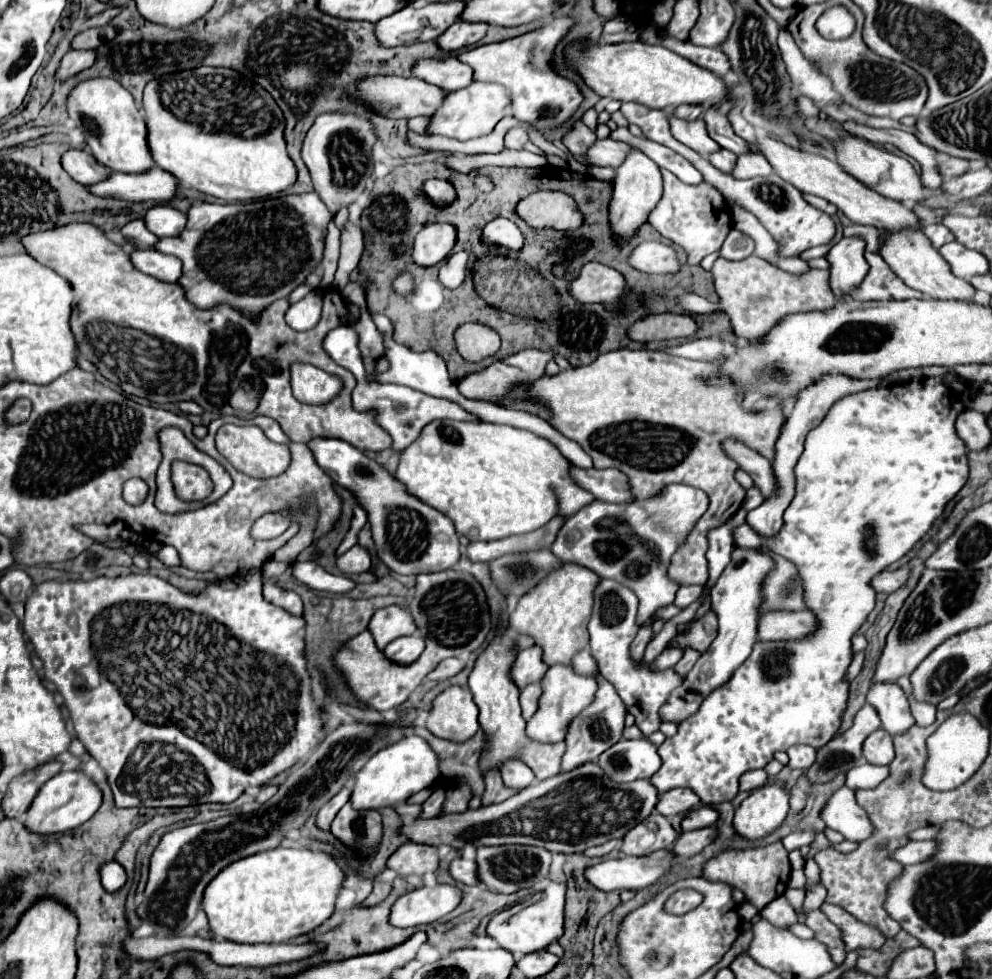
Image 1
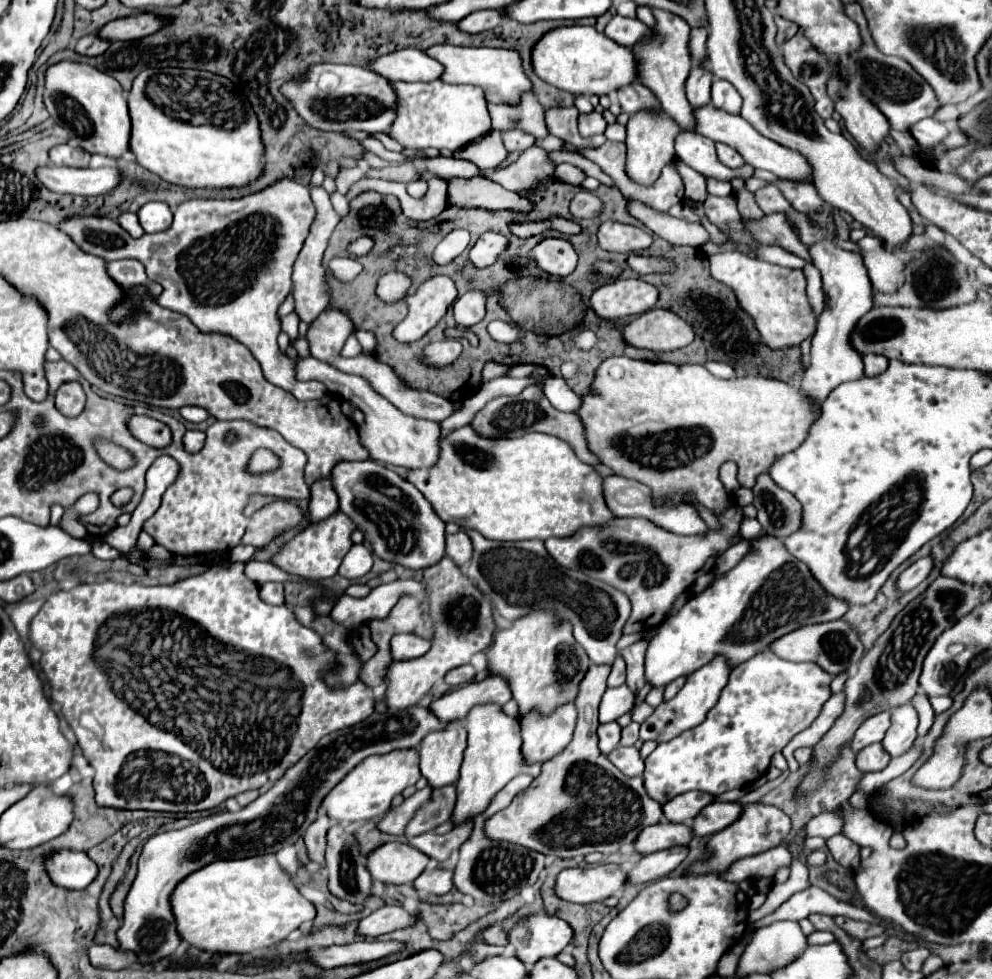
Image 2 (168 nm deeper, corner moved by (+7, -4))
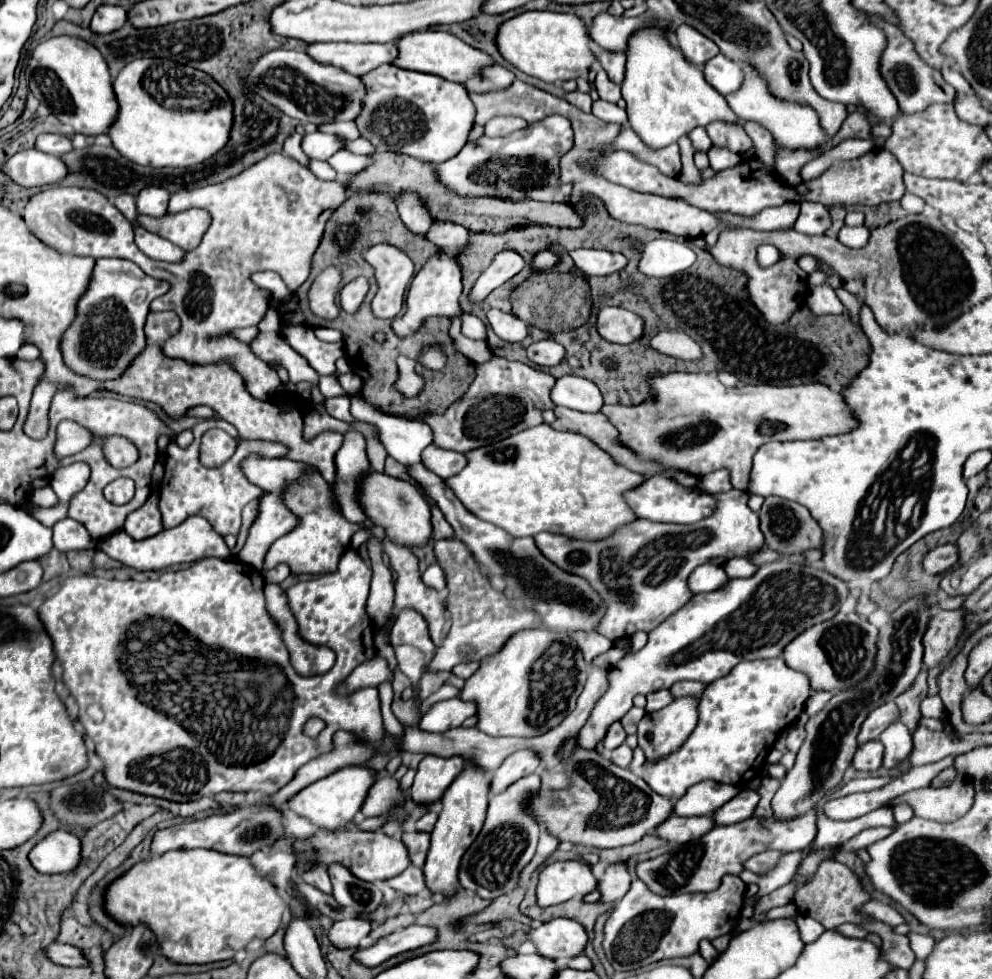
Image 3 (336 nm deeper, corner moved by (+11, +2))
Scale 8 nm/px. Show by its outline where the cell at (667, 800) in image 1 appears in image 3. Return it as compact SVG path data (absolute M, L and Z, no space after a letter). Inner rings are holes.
M713 780L695 784L683 794L683 800L677 800L673 804L673 814L711 816L717 808L721 808L725 802L729 802L737 792L739 792L739 788L735 788L731 784L715 784Z

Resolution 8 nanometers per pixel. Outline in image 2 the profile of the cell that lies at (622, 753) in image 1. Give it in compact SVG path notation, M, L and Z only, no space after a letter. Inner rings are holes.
M625 746L615 748L609 754L609 760L627 776L641 776L643 770L645 770L643 758L639 756L639 750L635 746L631 746L631 748L625 748Z

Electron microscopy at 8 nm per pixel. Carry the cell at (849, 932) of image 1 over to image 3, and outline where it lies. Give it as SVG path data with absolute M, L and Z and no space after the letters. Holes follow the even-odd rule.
M869 900L867 904L863 904L859 912L865 914L865 916L875 918L875 920L879 920L879 922L885 922L885 924L889 924L889 926L903 924L903 916L901 916L897 910L893 910L893 908L887 906L887 904L881 904L881 902L877 902L877 900Z

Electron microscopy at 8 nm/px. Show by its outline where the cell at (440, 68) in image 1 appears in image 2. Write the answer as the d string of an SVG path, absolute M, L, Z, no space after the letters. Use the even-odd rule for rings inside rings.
M403 48L383 54L371 60L369 68L387 80L403 82L431 82L443 72L443 66L439 66L433 58L427 58L427 54L417 48Z

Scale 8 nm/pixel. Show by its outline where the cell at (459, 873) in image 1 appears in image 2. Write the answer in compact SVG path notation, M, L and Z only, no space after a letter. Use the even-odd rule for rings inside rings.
M425 868L417 880L413 882L417 892L429 892L429 894L447 894L453 888L453 872L451 870L439 870L439 868Z

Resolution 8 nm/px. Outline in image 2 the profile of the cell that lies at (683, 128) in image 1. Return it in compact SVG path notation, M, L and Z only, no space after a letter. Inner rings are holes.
M653 10L653 16L655 16L657 24L651 28L651 34L643 36L643 40L637 42L637 46L631 46L631 50L635 52L635 60L639 62L637 76L639 76L639 82L643 82L647 88L653 90L653 94L661 102L663 110L669 116L673 116L675 122L679 122L679 126L685 126L685 130L691 130L693 128L693 114L691 114L693 110L685 98L685 80L693 66L691 50L689 50L691 28L687 26L687 22L683 22L683 18L679 18L671 12L665 12L665 10Z

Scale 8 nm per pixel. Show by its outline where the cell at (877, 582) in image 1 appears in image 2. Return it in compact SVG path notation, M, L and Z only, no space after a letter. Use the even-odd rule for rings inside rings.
M925 556L925 558L919 558L917 562L913 562L897 580L897 588L903 590L903 592L909 592L913 590L915 586L919 586L933 570L933 558L931 556Z

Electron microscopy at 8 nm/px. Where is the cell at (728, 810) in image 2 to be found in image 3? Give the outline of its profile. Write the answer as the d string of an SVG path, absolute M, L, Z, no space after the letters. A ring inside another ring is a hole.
M741 790L739 796L723 804L723 808L719 808L713 814L713 820L715 824L735 824L735 822L747 820L753 816L757 802L759 802L759 794L755 790Z

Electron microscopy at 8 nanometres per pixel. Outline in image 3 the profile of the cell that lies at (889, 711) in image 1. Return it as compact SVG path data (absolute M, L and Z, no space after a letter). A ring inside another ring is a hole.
M901 720L891 724L891 728L887 728L879 736L879 740L885 746L885 758L883 758L885 768L895 768L897 764L901 764L909 756L911 746L913 746L911 744L911 732Z

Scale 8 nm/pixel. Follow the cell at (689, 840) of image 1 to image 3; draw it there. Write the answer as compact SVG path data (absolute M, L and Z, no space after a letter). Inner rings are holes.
M617 862L607 868L603 878L599 880L599 892L603 902L617 902L621 900L631 886L631 872L627 862Z

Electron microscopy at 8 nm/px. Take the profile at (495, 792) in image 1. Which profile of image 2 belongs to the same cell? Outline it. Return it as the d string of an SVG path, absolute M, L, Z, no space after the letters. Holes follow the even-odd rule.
M465 822L463 826L457 826L453 828L449 834L435 834L435 832L425 832L425 834L419 834L415 838L409 840L409 844L413 848L417 848L419 852L423 852L425 856L437 860L437 862L443 862L449 858L451 850L457 850L471 834L473 830L473 822Z

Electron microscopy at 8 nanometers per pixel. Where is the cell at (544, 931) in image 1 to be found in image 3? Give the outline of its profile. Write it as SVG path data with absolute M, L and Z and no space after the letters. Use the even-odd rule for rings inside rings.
M553 918L531 928L527 934L537 948L537 954L551 960L573 958L583 952L587 942L585 928L569 918Z

